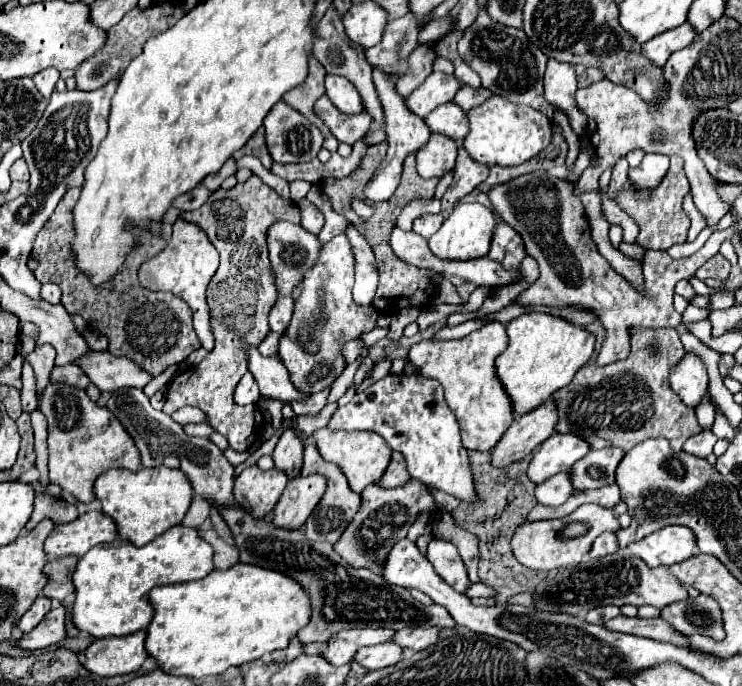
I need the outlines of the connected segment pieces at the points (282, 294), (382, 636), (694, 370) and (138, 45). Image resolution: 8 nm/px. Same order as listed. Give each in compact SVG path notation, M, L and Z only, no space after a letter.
M281 221L279 225L273 225L269 229L267 243L269 243L271 269L275 273L275 285L277 285L277 303L273 305L273 309L269 313L269 327L275 333L283 333L287 329L289 321L291 321L289 309L293 307L293 291L303 281L305 273L317 263L317 257L319 257L323 245L321 245L321 241L319 241L317 235L309 233L301 225L291 225L287 221Z
M371 627L347 629L329 641L329 647L321 655L325 655L325 659L333 665L345 665L353 661L355 653L361 647L391 641L393 635L395 635L393 629L371 629Z
M685 353L669 371L671 389L691 407L697 407L701 397L707 393L707 381L705 365L695 353Z
M165 5L147 7L147 9L133 9L131 13L127 13L115 27L111 27L107 31L109 39L107 39L105 47L99 53L95 53L95 57L91 57L83 65L79 65L79 69L75 71L77 89L93 91L93 89L103 87L111 77L121 75L123 69L127 69L127 65L143 51L143 45L147 43L147 39L173 27L181 19L181 15L183 15L181 11L173 11L171 7L165 7Z

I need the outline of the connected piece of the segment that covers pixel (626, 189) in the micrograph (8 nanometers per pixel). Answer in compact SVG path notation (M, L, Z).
M673 155L671 157L671 167L669 167L667 175L653 189L637 189L629 181L627 171L629 171L627 159L621 157L621 161L617 161L613 165L611 183L607 187L607 197L613 199L641 227L639 237L637 237L637 243L641 247L645 247L645 249L655 249L655 251L667 251L671 245L683 243L687 239L687 231L689 231L689 217L683 211L683 199L685 199L685 195L691 189L689 179L687 179L687 175L683 171L683 161L677 155Z

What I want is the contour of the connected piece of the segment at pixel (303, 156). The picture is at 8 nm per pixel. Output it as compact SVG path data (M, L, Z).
M285 101L269 111L263 127L269 153L277 163L311 161L323 147L321 131Z

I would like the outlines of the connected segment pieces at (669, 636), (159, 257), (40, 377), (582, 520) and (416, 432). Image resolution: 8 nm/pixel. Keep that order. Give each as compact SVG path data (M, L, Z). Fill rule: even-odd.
M617 615L609 621L603 623L607 629L615 629L615 631L623 631L623 633L635 633L641 637L651 637L657 641L671 641L675 645L683 645L683 647L691 647L697 649L693 645L689 645L681 635L675 633L675 629L671 625L667 625L667 621L659 619L641 619L641 617L625 617L625 615Z
M183 219L173 223L173 235L165 249L161 249L153 259L145 261L139 267L139 283L151 291L171 291L173 295L181 297L193 309L193 325L195 333L201 341L201 347L211 351L213 349L213 333L209 327L209 307L205 301L205 289L219 267L219 253L207 241L207 235L195 225Z
M43 345L43 347L35 349L31 355L27 355L27 361L35 371L35 393L37 393L37 401L41 401L41 393L49 385L49 373L51 373L53 361L55 361L55 347Z
M585 505L585 509L577 509L563 519L547 519L521 525L515 531L515 537L511 539L511 547L517 561L525 567L551 571L559 567L577 565L581 557L591 549L595 537L599 537L601 533L617 533L619 529L621 525L611 509L605 509L601 505Z
M387 375L385 379L369 385L365 391L355 393L345 407L337 407L327 427L333 431L375 431L393 451L405 455L407 469L413 479L431 489L445 491L471 507L485 503L485 499L477 493L469 455L461 445L457 419L445 403L443 387L435 379L425 379L423 375Z

